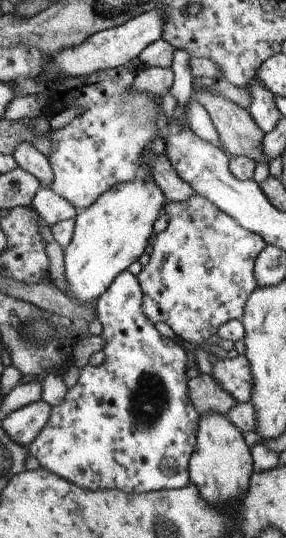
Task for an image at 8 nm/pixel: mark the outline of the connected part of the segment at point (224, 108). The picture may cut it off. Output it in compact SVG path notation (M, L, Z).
M194 92L193 96L207 109L217 129L219 144L229 156L247 157L256 162L264 158L263 139L266 134L259 128L247 109L209 92Z

